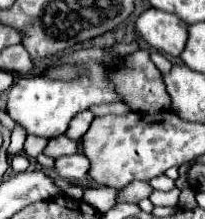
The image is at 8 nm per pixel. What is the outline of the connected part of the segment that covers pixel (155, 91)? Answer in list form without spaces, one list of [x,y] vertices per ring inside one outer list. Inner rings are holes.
[[[148,50],[128,56],[126,68],[114,72],[114,82],[124,102],[138,114],[158,114],[170,108],[170,96]]]

